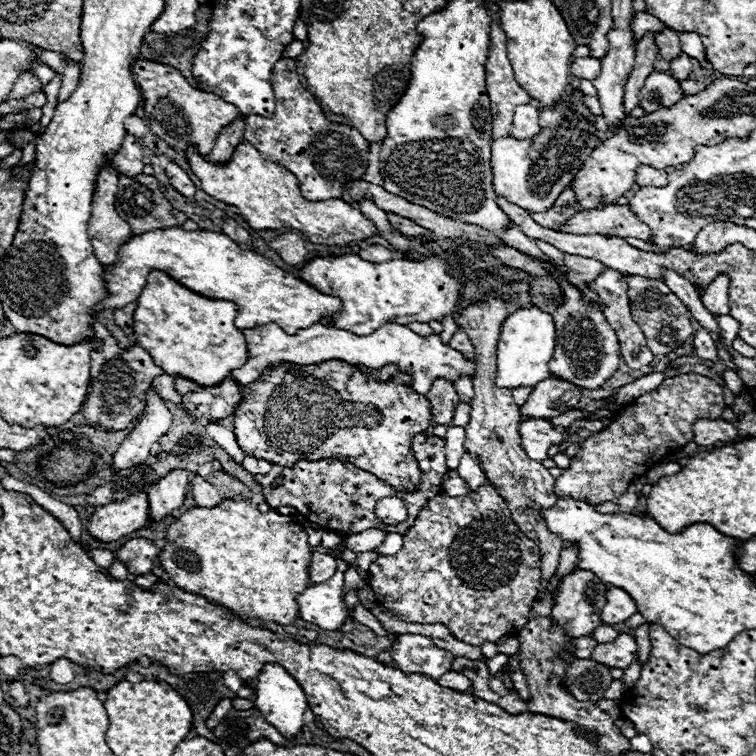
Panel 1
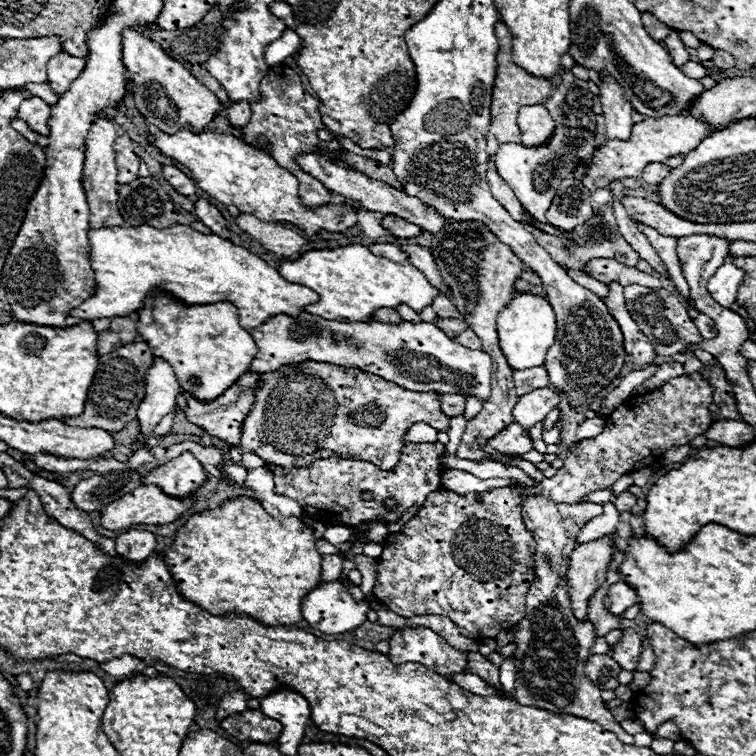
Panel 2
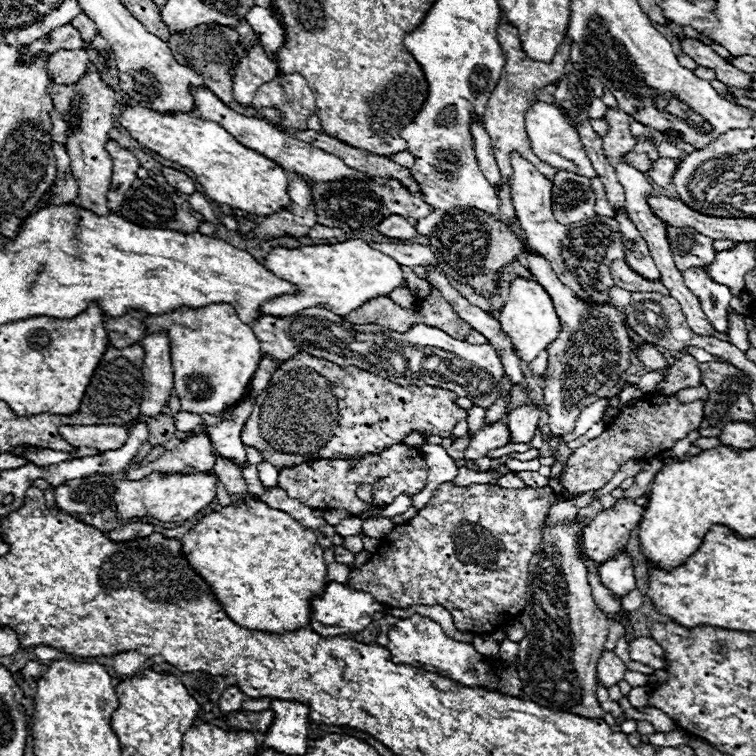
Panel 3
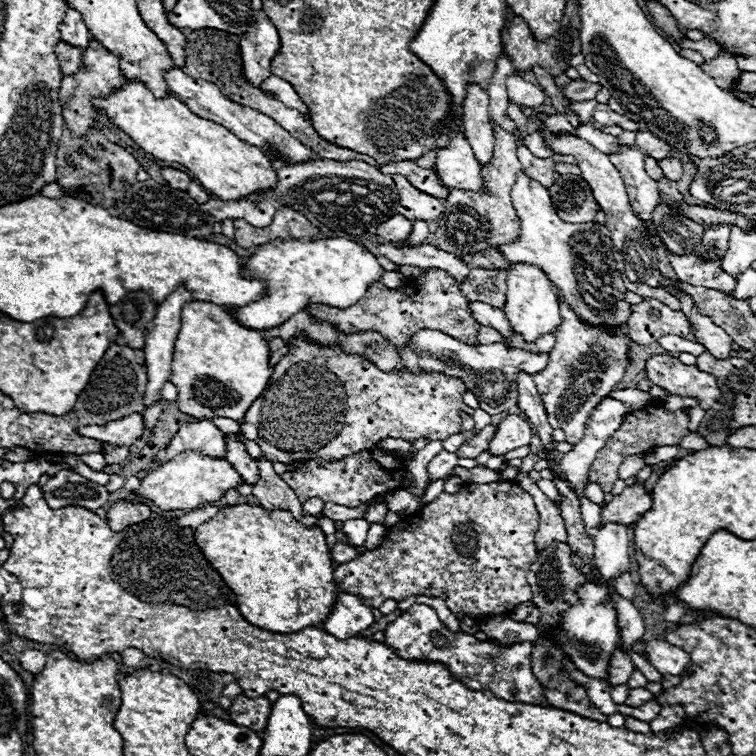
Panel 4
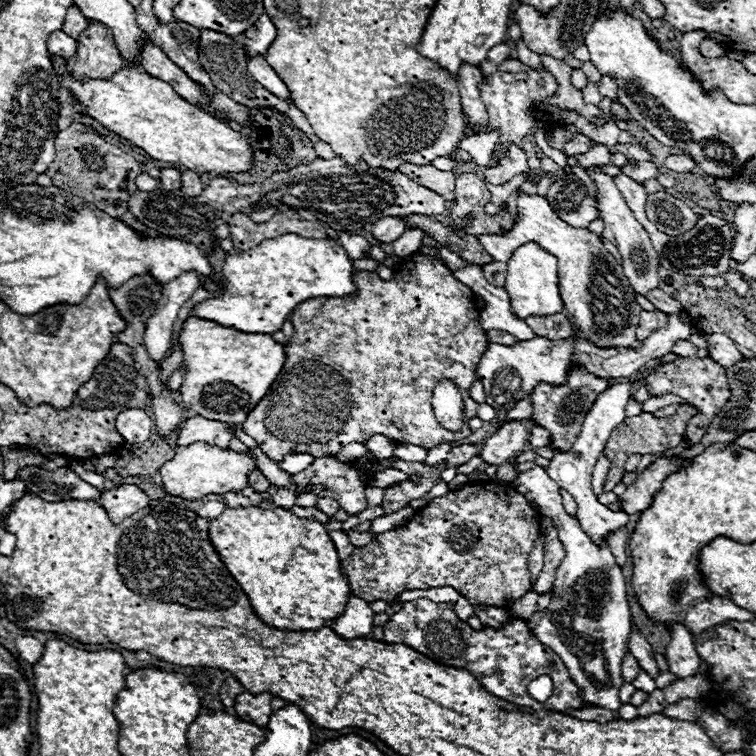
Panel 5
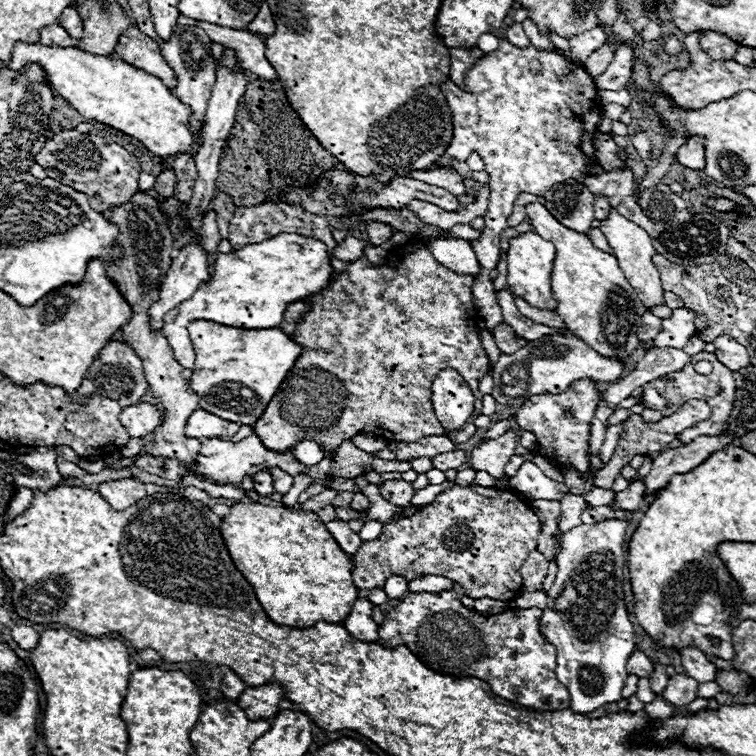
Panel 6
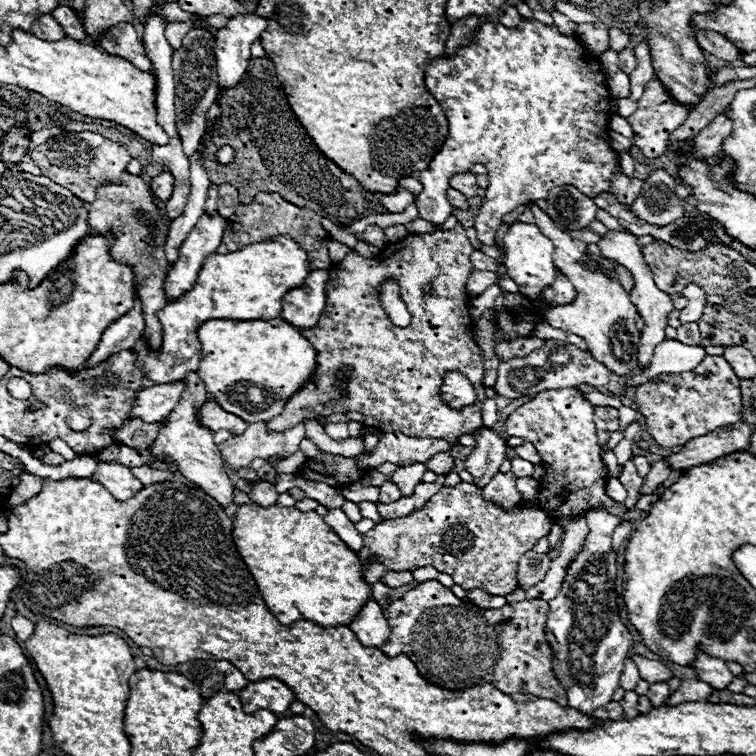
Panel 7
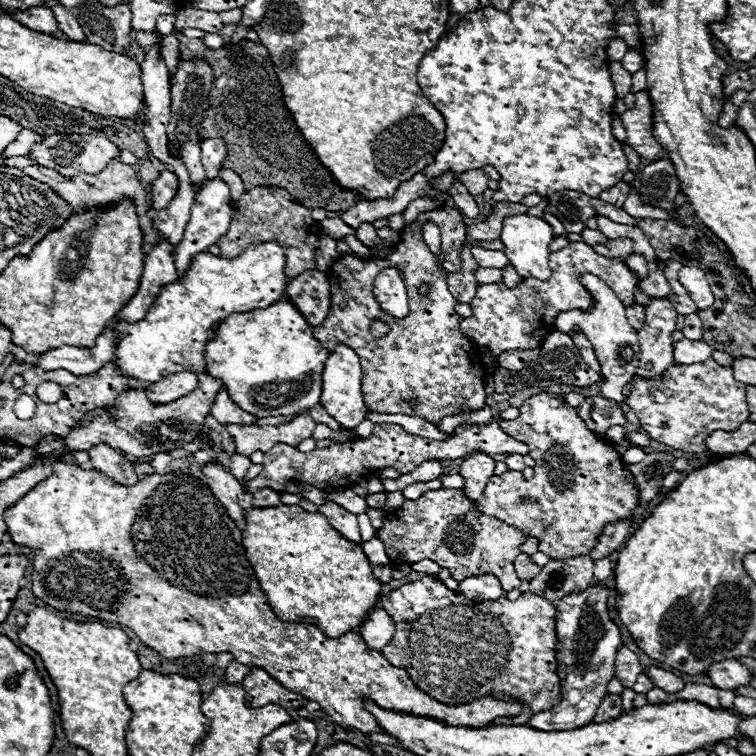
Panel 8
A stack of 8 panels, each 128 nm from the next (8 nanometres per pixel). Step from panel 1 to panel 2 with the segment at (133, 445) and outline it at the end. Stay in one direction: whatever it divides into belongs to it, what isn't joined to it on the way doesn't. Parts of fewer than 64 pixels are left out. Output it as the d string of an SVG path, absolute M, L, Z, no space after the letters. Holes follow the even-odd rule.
M154 356L152 368L146 372L146 396L138 408L138 422L142 426L142 434L146 438L152 436L160 418L174 410L176 396L180 394L178 380L174 376L172 366L166 360Z

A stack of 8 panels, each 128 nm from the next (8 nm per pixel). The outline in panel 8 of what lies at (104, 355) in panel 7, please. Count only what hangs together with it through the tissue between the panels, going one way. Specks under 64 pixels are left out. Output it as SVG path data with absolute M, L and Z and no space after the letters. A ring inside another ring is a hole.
M164 240L156 244L154 248L144 248L146 258L144 258L144 268L140 276L140 286L136 296L124 306L124 310L116 316L118 320L124 318L128 322L142 320L148 308L152 306L154 298L158 296L160 288L164 284L170 284L176 280L176 268L174 268L174 256L172 256L172 246ZM108 326L92 348L72 348L72 346L64 344L60 348L52 348L52 350L40 354L36 360L36 366L44 368L44 370L64 368L76 376L94 374L98 368L106 366L112 360L114 344L116 344L116 340L112 334L112 326Z

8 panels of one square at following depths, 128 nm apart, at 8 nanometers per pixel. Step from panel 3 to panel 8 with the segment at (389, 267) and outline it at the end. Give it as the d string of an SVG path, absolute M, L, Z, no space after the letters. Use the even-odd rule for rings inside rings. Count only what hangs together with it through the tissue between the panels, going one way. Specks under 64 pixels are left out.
M276 242L248 246L236 258L212 256L208 252L198 254L190 260L190 266L182 278L160 288L160 292L158 292L156 300L152 302L150 312L146 312L144 320L138 320L134 324L128 324L122 320L122 322L114 324L118 344L116 344L112 362L116 364L116 370L120 374L138 378L144 382L158 382L162 376L168 376L174 372L186 372L186 370L200 374L206 370L204 346L208 344L208 340L214 338L216 326L232 314L252 312L256 308L266 308L266 306L274 304L282 296L286 282L288 282L288 276L284 274L284 250Z

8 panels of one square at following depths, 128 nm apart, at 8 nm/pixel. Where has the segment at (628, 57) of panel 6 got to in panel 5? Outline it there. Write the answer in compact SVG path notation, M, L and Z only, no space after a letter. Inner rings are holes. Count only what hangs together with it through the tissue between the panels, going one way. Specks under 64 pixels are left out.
M604 76L604 78L602 78L600 82L598 82L598 90L600 90L600 94L602 94L602 96L616 100L616 92L618 92L618 82L616 82L614 78L610 78L610 76Z

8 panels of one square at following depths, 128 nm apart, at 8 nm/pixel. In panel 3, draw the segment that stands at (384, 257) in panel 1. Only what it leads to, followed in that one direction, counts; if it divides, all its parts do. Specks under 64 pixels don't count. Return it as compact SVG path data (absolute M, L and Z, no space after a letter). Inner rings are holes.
M370 242L372 248L384 252L386 256L392 256L402 266L436 266L436 256L432 250L424 244L392 244L392 242Z

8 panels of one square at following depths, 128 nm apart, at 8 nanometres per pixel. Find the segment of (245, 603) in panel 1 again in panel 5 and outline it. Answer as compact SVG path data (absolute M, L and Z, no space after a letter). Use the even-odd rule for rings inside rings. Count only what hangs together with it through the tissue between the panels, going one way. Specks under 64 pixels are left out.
M226 508L218 518L210 520L210 540L216 552L222 556L228 572L238 580L250 598L252 608L268 626L282 630L318 630L330 620L338 618L350 598L348 578L342 574L340 558L328 530L312 520L298 518L284 508Z

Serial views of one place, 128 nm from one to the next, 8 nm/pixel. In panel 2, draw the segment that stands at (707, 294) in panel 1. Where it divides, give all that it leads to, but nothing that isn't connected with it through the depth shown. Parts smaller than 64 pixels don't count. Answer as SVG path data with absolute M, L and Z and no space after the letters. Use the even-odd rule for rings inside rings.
M726 256L724 264L708 280L710 296L724 308L730 308L736 302L736 292L742 282L742 276L744 276L744 272L734 264L732 256Z

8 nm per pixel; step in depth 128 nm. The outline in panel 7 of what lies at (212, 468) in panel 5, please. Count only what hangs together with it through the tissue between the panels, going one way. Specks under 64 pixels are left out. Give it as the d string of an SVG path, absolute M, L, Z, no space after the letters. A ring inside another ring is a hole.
M256 422L250 424L244 434L230 436L218 448L226 464L230 464L234 470L242 470L248 468L254 458L268 460L270 456L276 454L280 458L292 456L304 438L306 438L304 424L296 424L288 432L272 432L266 428L264 422Z

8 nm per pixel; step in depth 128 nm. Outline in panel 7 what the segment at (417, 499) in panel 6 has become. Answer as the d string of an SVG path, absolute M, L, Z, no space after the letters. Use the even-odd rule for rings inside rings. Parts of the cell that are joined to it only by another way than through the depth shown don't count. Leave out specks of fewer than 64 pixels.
M416 464L412 468L400 468L392 476L392 482L400 488L400 494L402 496L412 496L414 494L414 488L420 482L420 478L422 478L424 472L426 472L426 466L424 464Z

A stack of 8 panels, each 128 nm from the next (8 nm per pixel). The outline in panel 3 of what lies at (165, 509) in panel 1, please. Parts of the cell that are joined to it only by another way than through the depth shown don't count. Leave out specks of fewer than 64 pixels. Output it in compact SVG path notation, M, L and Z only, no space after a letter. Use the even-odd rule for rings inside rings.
M198 432L188 436L182 444L178 444L178 448L166 450L148 466L126 470L124 480L142 480L152 472L212 472L216 458L218 454L206 432Z

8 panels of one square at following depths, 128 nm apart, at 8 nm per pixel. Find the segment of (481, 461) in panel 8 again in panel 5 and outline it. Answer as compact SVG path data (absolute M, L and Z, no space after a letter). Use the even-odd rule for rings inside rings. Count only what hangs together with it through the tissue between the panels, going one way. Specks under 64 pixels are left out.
M506 422L498 428L494 436L482 442L480 456L486 464L498 466L496 472L498 482L510 482L519 474L508 460L512 456L518 456L518 452L522 452L526 442L528 442L528 430L522 422Z

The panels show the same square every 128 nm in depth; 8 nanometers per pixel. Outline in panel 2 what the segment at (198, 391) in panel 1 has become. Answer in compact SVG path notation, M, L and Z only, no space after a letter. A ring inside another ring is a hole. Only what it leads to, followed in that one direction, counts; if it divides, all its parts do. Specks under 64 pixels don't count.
M246 372L244 376L240 376L240 380L232 388L228 388L228 392L224 392L222 396L218 396L214 402L208 402L208 404L202 404L196 398L184 394L186 400L188 400L188 408L186 408L188 422L200 426L202 430L216 436L218 440L222 440L228 446L238 446L244 418L248 416L248 412L252 410L252 404L256 400L256 384L258 384L258 380L260 380L258 372Z

